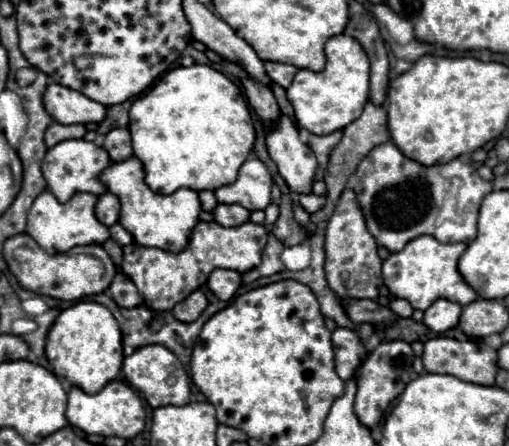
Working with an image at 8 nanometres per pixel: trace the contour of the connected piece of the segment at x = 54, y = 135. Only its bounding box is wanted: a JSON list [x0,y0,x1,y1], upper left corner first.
[46,123,86,147]

